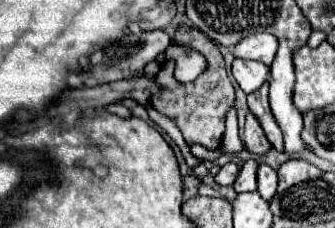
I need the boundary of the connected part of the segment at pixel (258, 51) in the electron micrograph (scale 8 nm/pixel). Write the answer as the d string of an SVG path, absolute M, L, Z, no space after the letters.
M269 33L247 35L233 47L233 55L239 59L253 59L253 61L261 61L265 65L271 65L277 45L279 43Z

